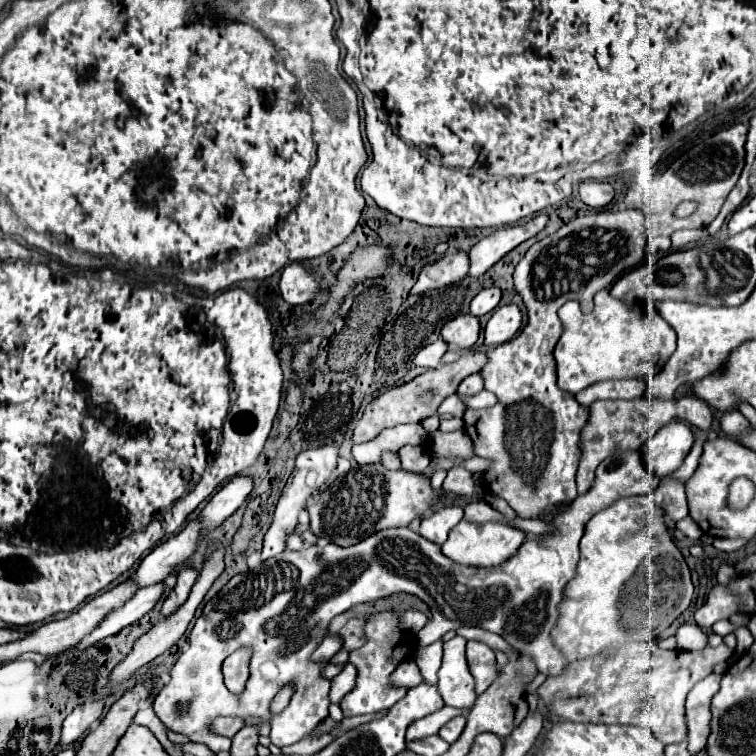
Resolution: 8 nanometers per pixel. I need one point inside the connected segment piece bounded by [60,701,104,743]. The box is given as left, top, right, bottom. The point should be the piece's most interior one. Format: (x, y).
(80, 719)

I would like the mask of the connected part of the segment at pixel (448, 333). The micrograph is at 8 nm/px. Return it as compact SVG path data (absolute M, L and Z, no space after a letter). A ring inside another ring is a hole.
M458 315L450 319L442 327L442 339L448 345L456 345L452 349L470 349L478 341L480 333L480 319L474 315Z

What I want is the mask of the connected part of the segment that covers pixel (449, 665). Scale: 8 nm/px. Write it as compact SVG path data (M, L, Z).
M456 635L444 643L444 659L438 671L438 689L446 705L468 709L474 705L474 677L466 665L466 639Z

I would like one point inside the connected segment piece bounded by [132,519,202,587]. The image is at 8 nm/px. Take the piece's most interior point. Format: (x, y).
(176, 550)

